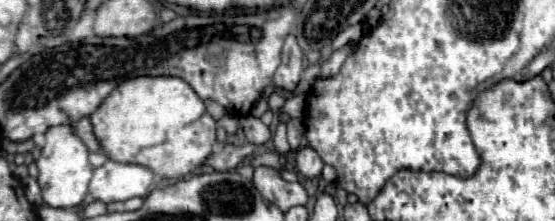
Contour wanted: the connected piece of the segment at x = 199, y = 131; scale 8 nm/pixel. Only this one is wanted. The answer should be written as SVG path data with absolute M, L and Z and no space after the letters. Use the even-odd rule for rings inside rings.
M133 77L131 81L123 81L123 85L117 85L115 93L111 93L111 97L91 115L91 123L101 143L101 151L109 159L145 165L163 177L183 177L201 167L215 145L217 129L217 123L207 113L203 101L179 77Z

